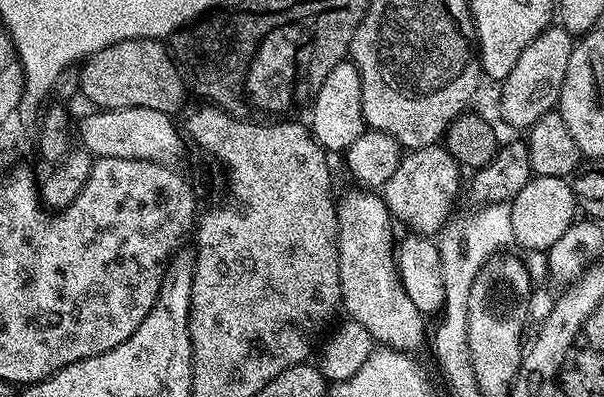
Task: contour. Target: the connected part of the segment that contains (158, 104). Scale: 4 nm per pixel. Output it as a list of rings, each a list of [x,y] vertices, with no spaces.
[[[141,37],[140,39],[124,39],[120,43],[112,43],[108,47],[104,47],[100,51],[96,51],[94,56],[87,57],[85,60],[81,62],[80,68],[82,68],[82,74],[78,77],[78,85],[82,88],[82,93],[87,97],[88,100],[91,101],[93,108],[95,110],[101,111],[103,109],[123,109],[124,107],[128,107],[131,105],[132,107],[148,107],[149,109],[155,109],[156,111],[160,111],[161,113],[170,113],[171,111],[175,111],[174,109],[178,109],[182,105],[182,100],[186,97],[186,89],[188,93],[188,85],[184,80],[179,68],[174,64],[167,46],[163,44],[161,40],[155,39],[153,37]]]

